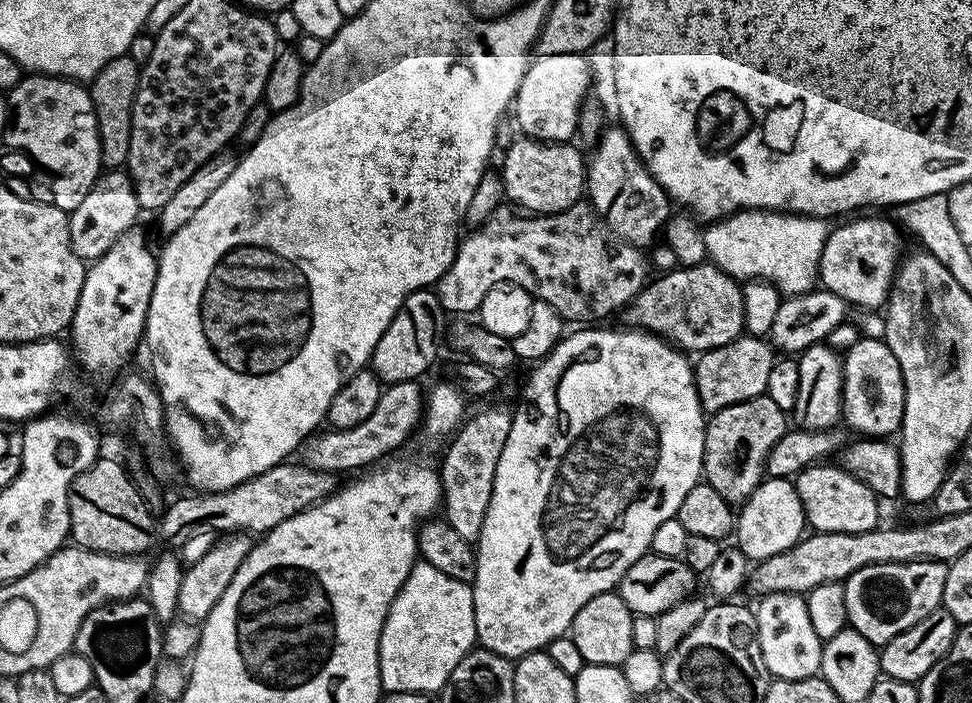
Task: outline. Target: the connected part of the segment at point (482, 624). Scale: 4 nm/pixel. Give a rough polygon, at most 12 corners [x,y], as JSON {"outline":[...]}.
{"outline":[[569,331],[512,412],[476,639],[519,658],[701,483],[693,361]]}

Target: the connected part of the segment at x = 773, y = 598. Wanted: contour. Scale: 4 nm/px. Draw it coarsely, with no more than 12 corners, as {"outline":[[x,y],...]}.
{"outline":[[795,592],[755,605],[769,677],[817,675],[823,643]]}

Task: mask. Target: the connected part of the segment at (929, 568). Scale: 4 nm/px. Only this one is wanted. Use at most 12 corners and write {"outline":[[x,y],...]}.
{"outline":[[943,560],[862,566],[848,624],[883,646],[941,607]]}

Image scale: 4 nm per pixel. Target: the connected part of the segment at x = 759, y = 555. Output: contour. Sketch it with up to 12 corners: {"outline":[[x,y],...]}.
{"outline":[[765,478],[739,505],[735,543],[749,561],[805,535],[795,483]]}

